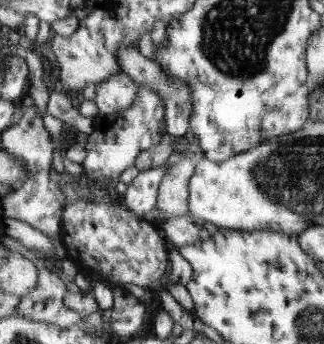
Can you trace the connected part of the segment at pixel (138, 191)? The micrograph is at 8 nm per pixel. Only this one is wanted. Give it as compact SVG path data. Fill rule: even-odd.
M164 166L144 170L132 180L122 197L122 205L145 218L156 208L159 188L166 174Z

